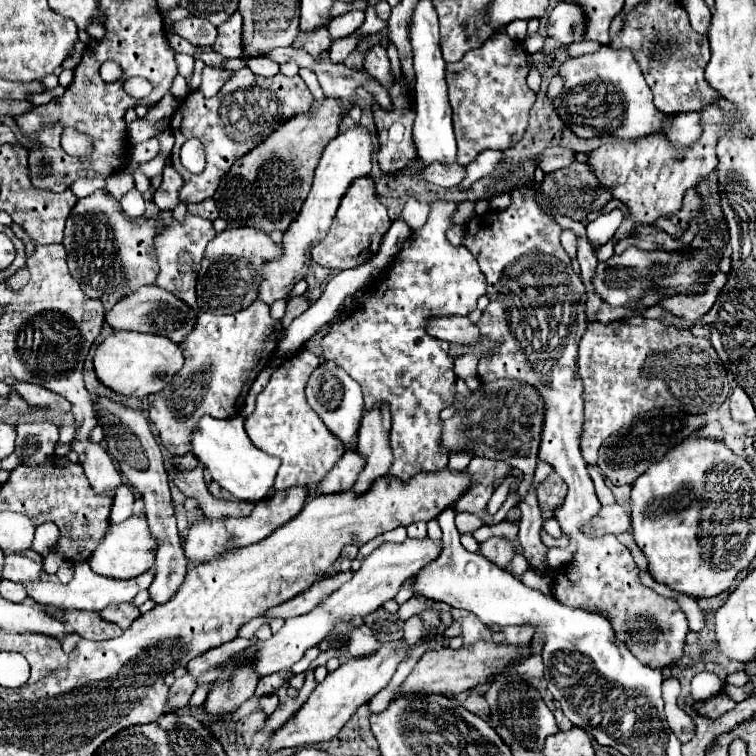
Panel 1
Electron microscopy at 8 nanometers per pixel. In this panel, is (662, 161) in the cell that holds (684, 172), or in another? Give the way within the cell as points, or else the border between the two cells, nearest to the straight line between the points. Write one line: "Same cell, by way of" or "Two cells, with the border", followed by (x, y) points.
Same cell, by way of (673, 167)

